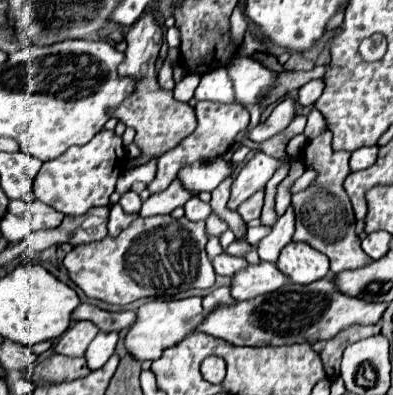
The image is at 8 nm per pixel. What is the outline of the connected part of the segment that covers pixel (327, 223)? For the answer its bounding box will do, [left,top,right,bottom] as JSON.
[293,132,371,272]

